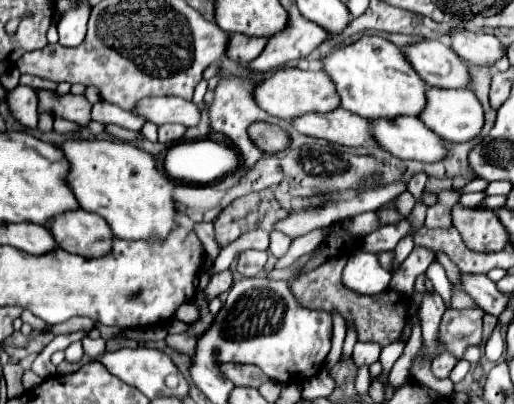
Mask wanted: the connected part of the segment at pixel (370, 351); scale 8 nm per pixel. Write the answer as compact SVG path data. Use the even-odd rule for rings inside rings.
M357 342L357 344L355 344L355 350L353 350L353 360L355 360L357 368L361 368L361 366L371 366L373 362L379 360L379 354L381 354L381 346Z

